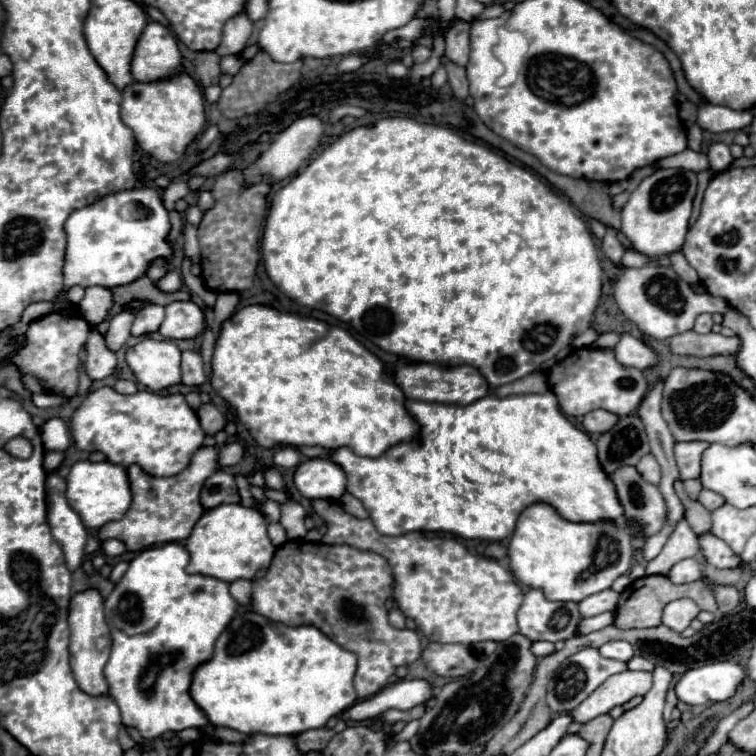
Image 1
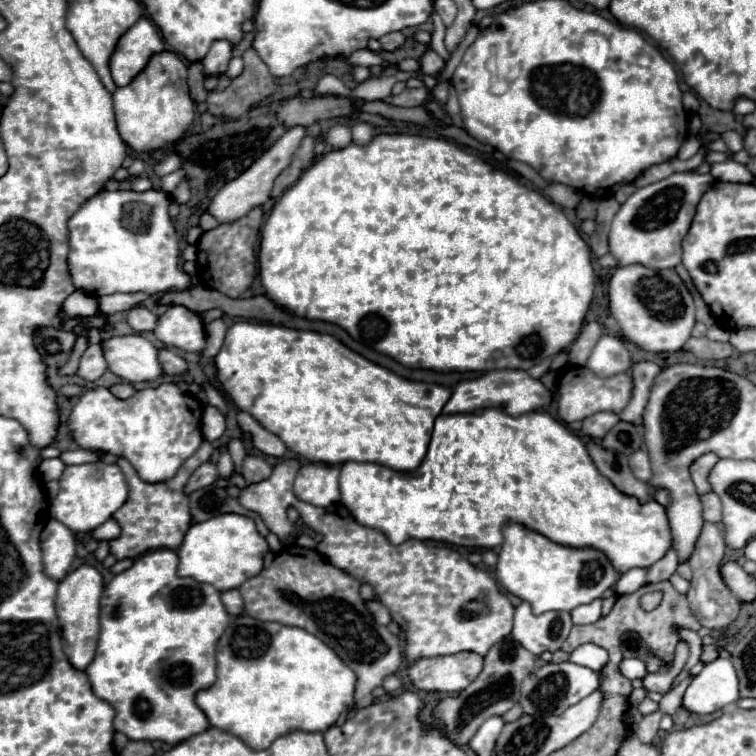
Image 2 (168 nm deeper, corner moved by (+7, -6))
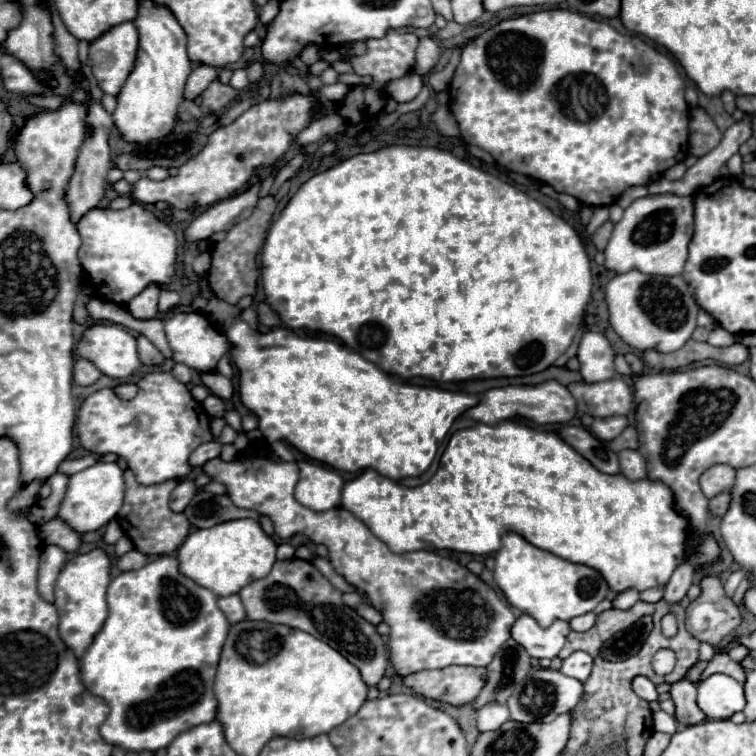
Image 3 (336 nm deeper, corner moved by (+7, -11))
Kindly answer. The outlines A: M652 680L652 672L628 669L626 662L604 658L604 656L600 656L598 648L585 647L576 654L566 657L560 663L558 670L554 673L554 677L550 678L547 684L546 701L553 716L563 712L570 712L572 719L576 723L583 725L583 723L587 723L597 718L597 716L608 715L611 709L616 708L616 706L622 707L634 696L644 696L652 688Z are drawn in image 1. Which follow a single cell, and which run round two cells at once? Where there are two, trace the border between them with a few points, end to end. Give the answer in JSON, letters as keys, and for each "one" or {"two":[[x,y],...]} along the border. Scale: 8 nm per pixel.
{"A":{"two":[[628,669],[607,677],[570,712]]}}

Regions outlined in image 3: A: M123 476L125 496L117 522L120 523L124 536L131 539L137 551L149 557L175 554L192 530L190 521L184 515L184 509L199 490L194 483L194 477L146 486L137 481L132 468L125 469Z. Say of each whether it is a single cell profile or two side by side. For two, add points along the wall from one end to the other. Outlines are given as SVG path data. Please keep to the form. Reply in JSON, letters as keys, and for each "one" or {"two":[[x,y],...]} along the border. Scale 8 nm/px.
{"A":{"two":[[179,480],[170,493],[169,506],[175,511],[183,512]]}}

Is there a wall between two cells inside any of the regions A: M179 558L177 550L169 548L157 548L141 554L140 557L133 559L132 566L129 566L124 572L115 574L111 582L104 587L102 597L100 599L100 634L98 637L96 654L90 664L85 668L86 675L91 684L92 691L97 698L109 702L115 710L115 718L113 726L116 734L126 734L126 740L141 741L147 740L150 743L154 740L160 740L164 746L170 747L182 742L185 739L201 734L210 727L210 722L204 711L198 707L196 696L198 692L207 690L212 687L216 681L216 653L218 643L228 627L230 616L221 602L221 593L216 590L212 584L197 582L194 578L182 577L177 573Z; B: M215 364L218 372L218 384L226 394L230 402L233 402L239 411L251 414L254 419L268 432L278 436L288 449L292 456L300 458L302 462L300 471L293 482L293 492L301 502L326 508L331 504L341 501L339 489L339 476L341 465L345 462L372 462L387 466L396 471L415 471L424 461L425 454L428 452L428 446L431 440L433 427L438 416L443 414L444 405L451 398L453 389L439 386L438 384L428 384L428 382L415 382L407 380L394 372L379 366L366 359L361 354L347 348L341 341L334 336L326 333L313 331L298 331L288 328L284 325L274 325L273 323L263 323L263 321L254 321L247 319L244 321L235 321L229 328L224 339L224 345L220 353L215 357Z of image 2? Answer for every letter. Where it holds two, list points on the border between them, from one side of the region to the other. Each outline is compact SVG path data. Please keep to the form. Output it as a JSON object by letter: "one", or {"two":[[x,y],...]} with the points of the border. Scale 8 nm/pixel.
{"A":"one","B":{"two":[[304,462],[323,462],[339,466]]}}

